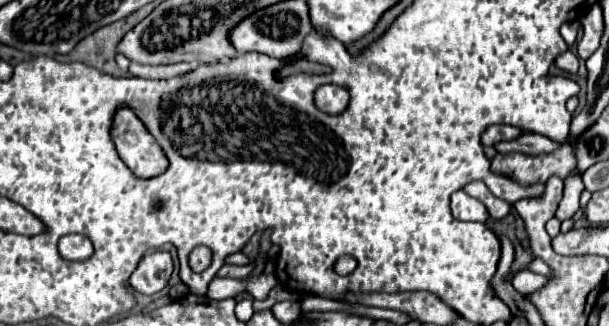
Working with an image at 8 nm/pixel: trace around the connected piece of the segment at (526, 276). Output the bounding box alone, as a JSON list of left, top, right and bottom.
[512,270,546,296]

